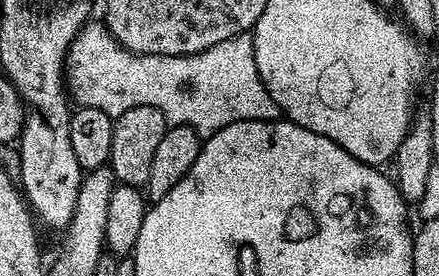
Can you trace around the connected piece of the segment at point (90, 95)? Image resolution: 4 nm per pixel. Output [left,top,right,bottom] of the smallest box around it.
[64,21,279,136]

